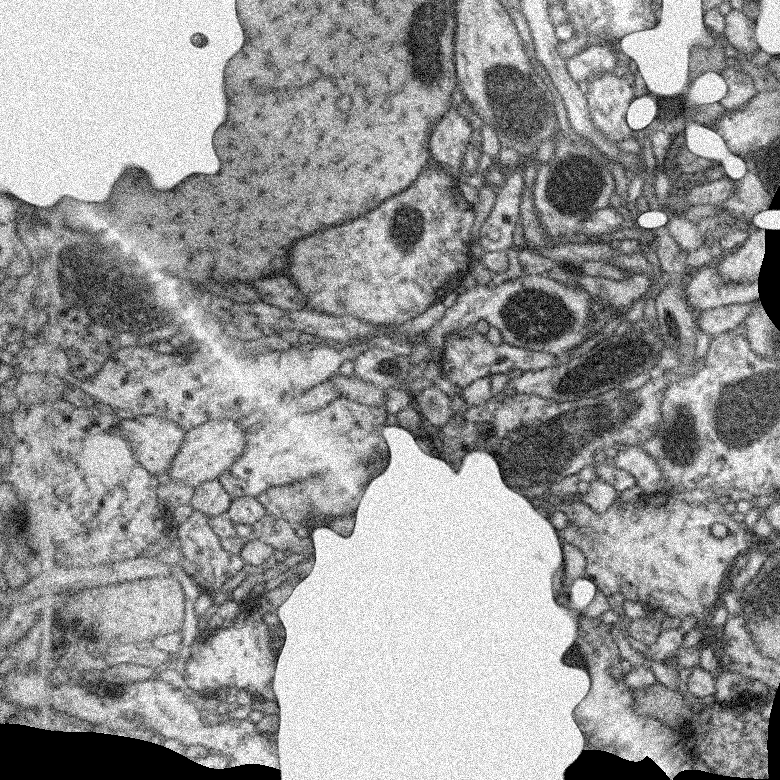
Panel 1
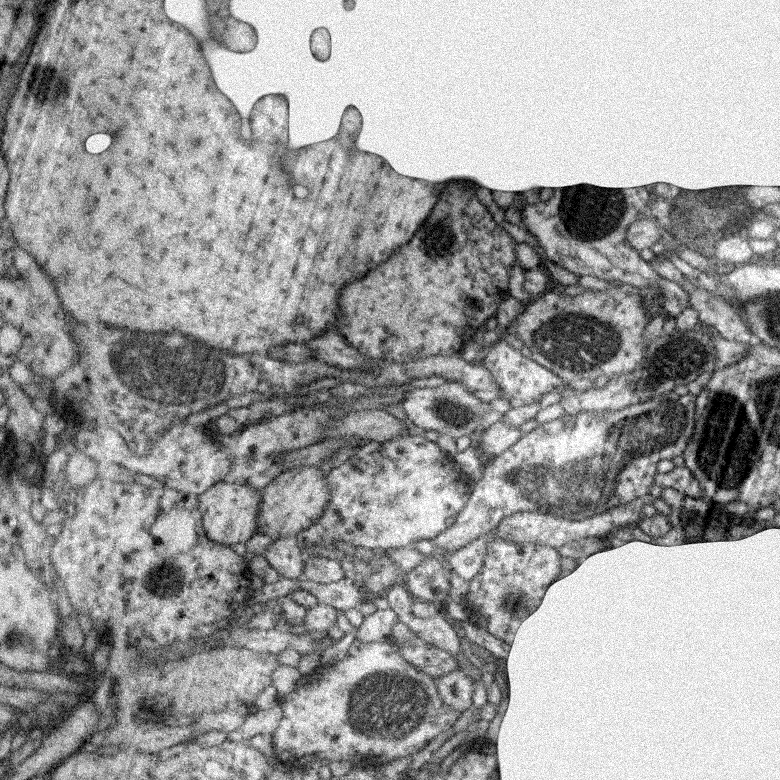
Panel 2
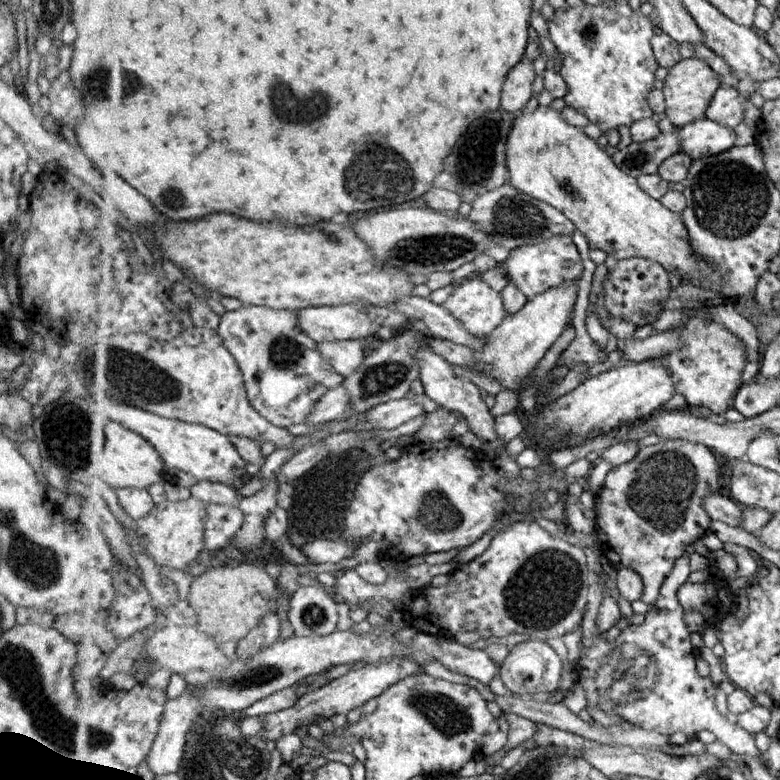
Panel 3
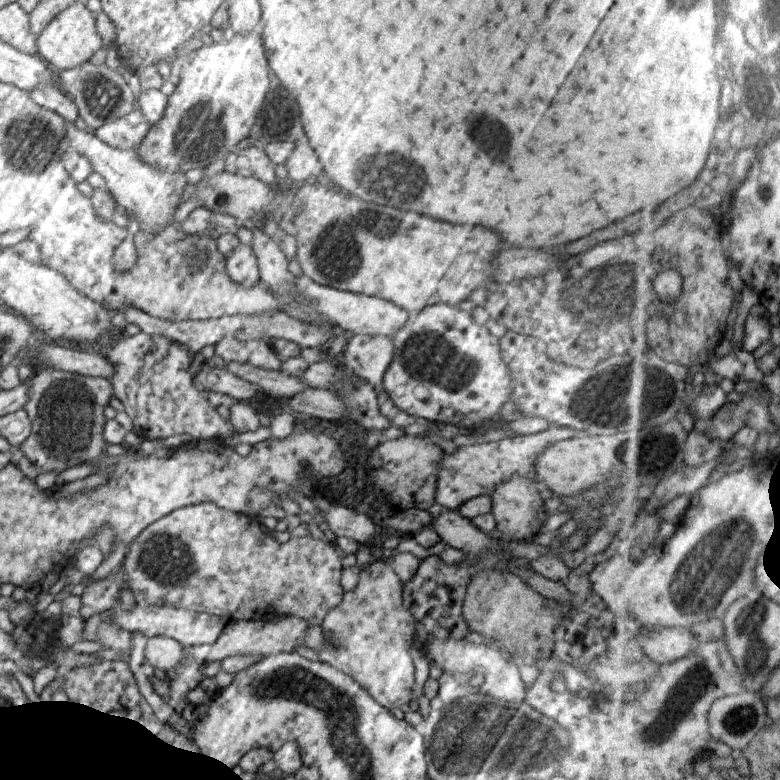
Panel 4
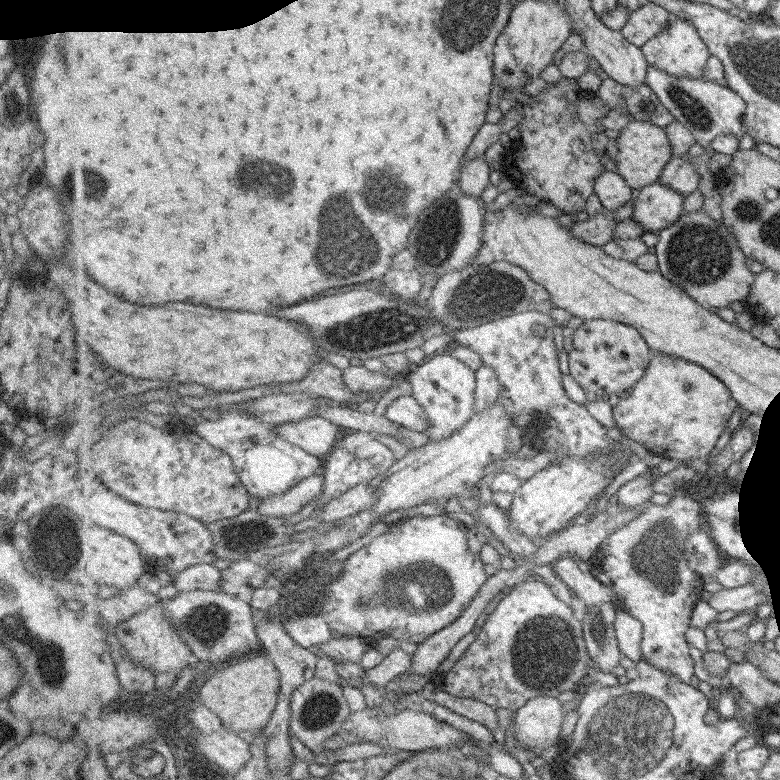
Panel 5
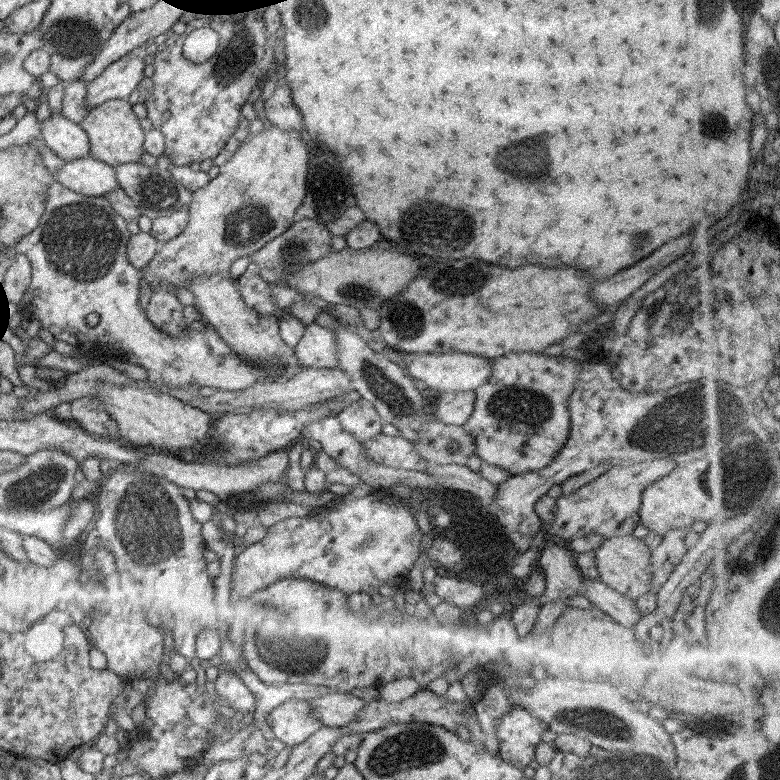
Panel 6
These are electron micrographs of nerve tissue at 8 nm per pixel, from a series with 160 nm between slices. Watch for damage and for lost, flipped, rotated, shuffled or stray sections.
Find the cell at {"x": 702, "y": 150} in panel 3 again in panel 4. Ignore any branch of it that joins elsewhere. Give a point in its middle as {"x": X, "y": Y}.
{"x": 8, "y": 65}

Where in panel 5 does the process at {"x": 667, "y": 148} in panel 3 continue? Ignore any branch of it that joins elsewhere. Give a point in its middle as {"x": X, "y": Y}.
{"x": 596, "y": 232}

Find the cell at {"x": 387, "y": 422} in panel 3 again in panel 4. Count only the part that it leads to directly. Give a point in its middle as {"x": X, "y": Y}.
{"x": 277, "y": 384}

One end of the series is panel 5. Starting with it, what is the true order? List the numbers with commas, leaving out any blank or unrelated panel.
5, 3, 6, 4, 1, 2

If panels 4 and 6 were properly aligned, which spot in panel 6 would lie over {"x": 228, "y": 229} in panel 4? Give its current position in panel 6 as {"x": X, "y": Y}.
{"x": 288, "y": 304}

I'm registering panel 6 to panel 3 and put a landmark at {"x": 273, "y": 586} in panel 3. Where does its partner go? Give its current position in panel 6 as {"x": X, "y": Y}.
{"x": 540, "y": 628}

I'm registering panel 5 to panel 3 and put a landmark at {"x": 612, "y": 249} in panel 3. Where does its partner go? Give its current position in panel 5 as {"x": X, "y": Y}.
{"x": 586, "y": 314}

